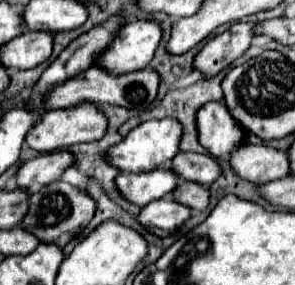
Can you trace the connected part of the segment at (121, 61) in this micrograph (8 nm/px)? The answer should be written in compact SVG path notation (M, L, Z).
M154 20L130 22L118 30L94 64L114 76L144 70L158 48L160 38L162 30Z

